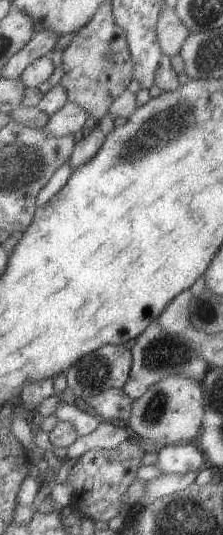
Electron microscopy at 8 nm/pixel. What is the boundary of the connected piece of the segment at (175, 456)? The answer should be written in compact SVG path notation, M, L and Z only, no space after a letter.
M196 444L165 445L157 455L154 465L165 474L199 471L207 465L205 456Z

